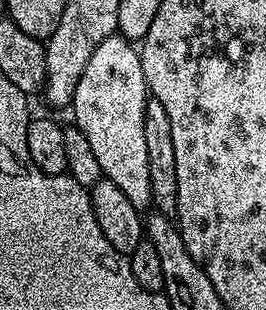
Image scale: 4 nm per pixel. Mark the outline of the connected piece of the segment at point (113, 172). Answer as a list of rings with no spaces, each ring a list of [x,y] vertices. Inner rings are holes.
[[[118,35],[105,39],[93,51],[93,59],[85,63],[85,71],[81,75],[81,83],[77,83],[75,98],[71,100],[70,108],[75,109],[73,125],[79,128],[90,144],[94,158],[100,164],[102,176],[108,181],[117,183],[117,188],[140,211],[152,208],[149,187],[149,156],[145,147],[145,107],[149,100],[149,90],[145,83],[145,75],[141,71],[139,49],[132,42]]]

